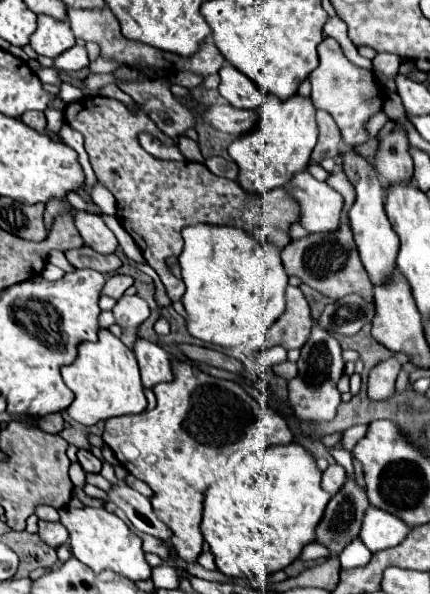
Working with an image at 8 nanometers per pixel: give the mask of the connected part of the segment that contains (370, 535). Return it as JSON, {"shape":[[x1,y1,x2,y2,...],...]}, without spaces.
{"shape":[[370,505,362,521,360,537,364,545,372,553,376,553,376,551,382,551,400,543,408,535,408,531,410,527,402,519,398,519,392,513,386,513,384,509,376,509]]}

